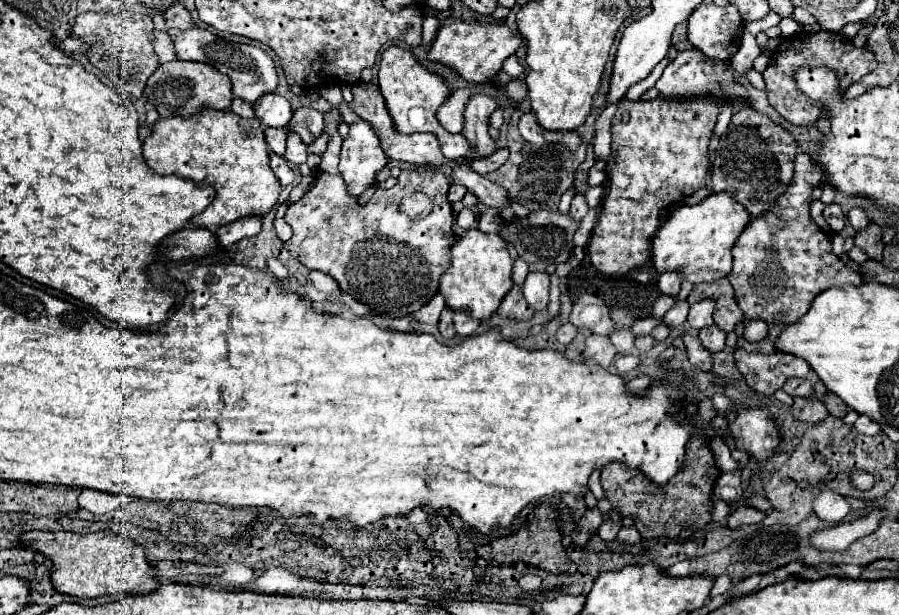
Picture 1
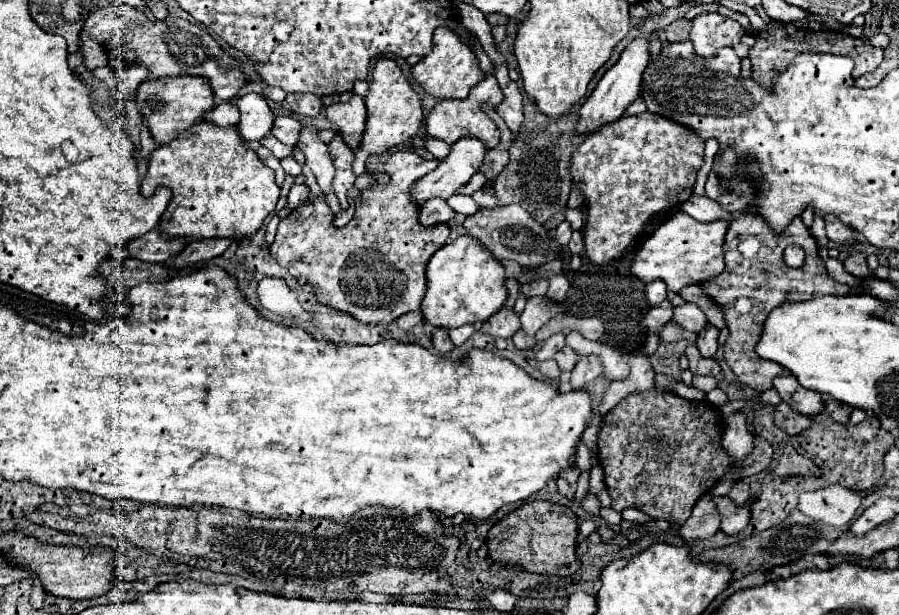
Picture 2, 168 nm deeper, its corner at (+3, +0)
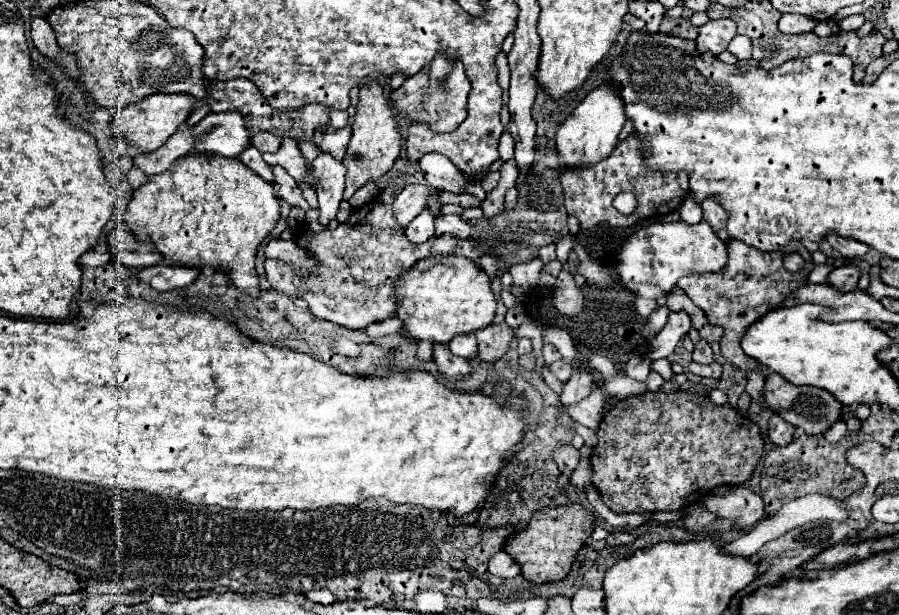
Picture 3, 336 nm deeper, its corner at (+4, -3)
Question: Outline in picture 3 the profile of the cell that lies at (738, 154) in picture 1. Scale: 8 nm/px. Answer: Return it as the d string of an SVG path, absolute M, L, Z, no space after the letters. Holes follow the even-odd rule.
M705 198L703 200L703 220L707 220L711 224L711 228L715 230L715 234L727 242L729 240L729 234L725 230L725 224L727 224L727 210L723 210L723 206L715 200L715 198Z

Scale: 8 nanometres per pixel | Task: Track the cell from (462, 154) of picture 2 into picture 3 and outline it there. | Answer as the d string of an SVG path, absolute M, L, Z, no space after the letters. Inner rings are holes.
M407 184L399 196L395 196L393 208L395 208L395 218L401 228L405 228L427 204L427 200L437 194L437 190L431 190L423 184Z

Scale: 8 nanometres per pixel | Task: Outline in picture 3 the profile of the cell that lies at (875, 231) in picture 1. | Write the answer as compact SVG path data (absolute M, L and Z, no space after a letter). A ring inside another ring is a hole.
M845 264L841 268L835 268L831 274L829 274L829 284L837 286L839 290L855 290L857 288L857 282L859 282L859 276L861 276L861 270L855 266L855 264Z

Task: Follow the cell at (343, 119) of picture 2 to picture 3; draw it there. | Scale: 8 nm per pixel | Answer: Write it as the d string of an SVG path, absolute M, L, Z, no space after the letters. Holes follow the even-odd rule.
M319 126L313 134L313 142L317 146L321 146L323 152L331 152L337 160L341 160L345 156L349 138L351 138L351 126L345 126L341 130L335 130L331 126L325 126L325 130L321 130L321 126Z

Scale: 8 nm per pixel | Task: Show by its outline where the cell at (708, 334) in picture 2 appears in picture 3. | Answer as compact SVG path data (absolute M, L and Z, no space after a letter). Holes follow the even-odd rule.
M695 328L689 332L689 336L691 336L693 344L695 344L693 360L695 360L695 362L699 362L699 364L711 364L711 362L713 362L713 352L711 352L709 342L705 342L705 340L699 336L699 332L697 332Z

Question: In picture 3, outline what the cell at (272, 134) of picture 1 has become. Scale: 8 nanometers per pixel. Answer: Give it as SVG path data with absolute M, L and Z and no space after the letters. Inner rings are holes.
M283 138L283 144L279 148L279 152L265 152L263 160L271 166L279 164L283 166L297 182L303 182L303 170L305 170L305 158L301 154L299 142L291 140L291 138Z

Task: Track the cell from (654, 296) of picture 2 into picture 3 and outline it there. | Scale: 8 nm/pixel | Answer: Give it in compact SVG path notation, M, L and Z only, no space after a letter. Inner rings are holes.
M637 298L637 300L635 300L635 310L645 318L645 316L649 316L653 310L657 310L657 302L655 302L655 300L647 300L647 298Z

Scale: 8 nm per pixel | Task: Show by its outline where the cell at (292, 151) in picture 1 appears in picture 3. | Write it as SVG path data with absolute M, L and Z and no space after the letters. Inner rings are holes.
M275 166L275 168L273 168L273 174L275 174L275 182L279 184L279 196L281 196L289 206L299 206L299 208L303 208L303 210L309 210L309 204L305 202L305 198L303 198L303 194L301 194L301 188L299 188L297 182L287 174L287 170Z

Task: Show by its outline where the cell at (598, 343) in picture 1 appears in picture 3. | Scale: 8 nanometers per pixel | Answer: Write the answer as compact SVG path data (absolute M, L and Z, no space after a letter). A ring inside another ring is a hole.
M575 368L571 378L565 382L565 388L563 388L563 394L561 394L561 402L565 406L569 404L575 404L579 400L583 400L591 388L593 388L593 376L587 372L587 370L581 370L581 368Z

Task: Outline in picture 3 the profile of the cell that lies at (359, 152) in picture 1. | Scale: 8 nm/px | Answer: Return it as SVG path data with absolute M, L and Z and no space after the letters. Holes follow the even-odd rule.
M321 152L315 158L313 168L315 168L315 178L319 182L317 198L319 198L321 224L327 226L331 220L335 220L335 214L339 210L339 202L343 200L345 166L341 160L335 160L331 154Z

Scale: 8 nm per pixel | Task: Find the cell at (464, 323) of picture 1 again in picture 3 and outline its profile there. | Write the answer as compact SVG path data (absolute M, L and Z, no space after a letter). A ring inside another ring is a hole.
M459 334L455 336L449 344L449 350L455 356L463 356L463 358L473 358L477 354L477 344L475 344L475 336L473 334Z

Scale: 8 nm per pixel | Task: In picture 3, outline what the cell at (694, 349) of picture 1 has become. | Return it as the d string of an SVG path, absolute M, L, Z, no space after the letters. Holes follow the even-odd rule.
M689 362L687 368L689 368L689 372L697 374L701 378L719 378L721 376L721 364L717 364L717 362L711 362L707 366L697 364L697 362Z

